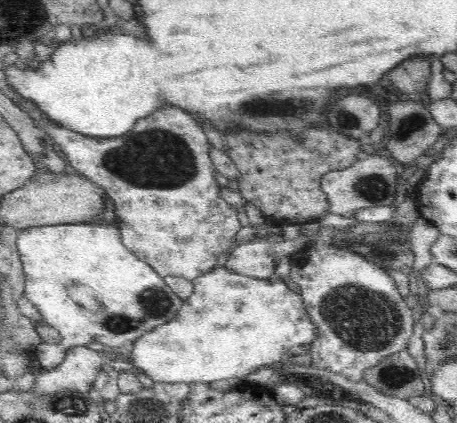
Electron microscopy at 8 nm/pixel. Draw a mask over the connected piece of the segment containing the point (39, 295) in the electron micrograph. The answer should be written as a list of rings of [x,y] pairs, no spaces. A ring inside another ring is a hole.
[[[78,221],[21,229],[17,231],[16,246],[26,277],[24,296],[61,335],[61,343],[43,342],[34,347],[42,369],[57,367],[69,348],[87,346],[93,337],[107,335],[105,347],[120,350],[123,345],[173,321],[181,309],[182,300],[167,286],[165,279],[123,245],[115,221]],[[71,279],[75,283],[89,283],[93,291],[107,295],[105,311],[89,313],[77,305],[67,293]]]

